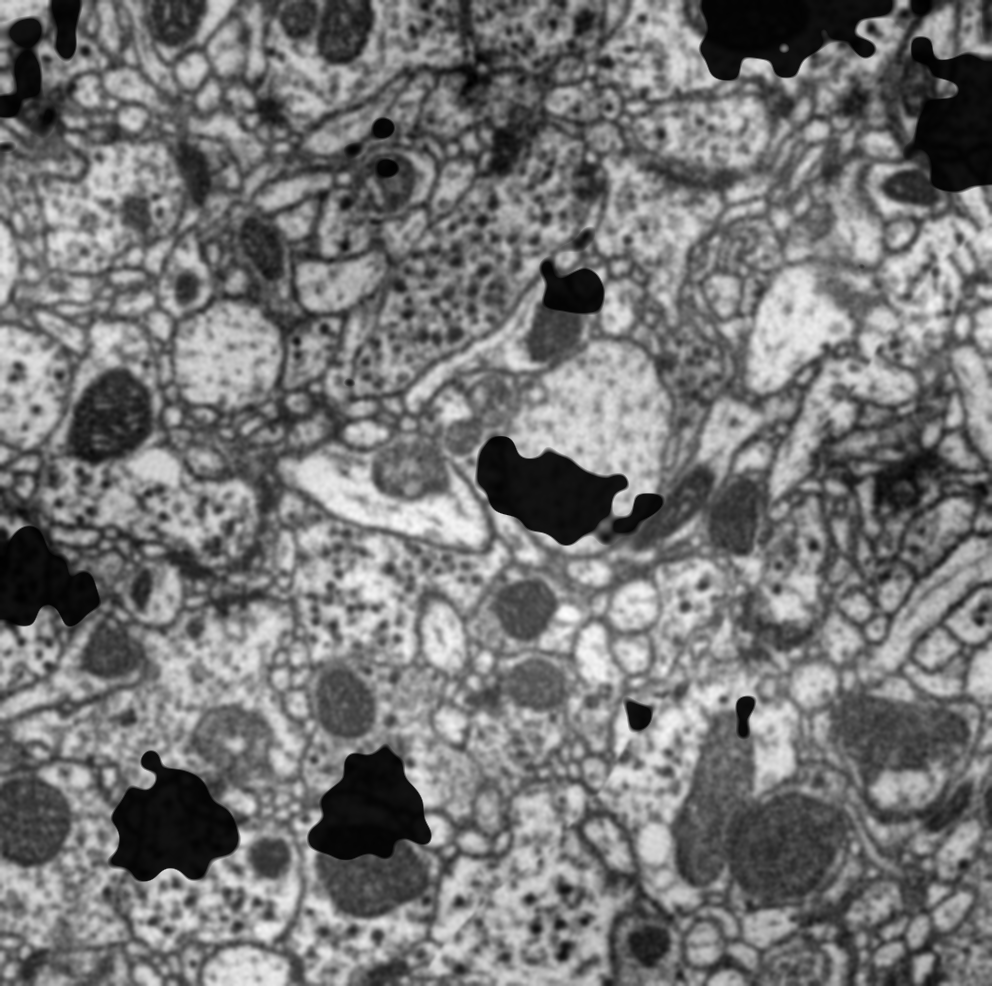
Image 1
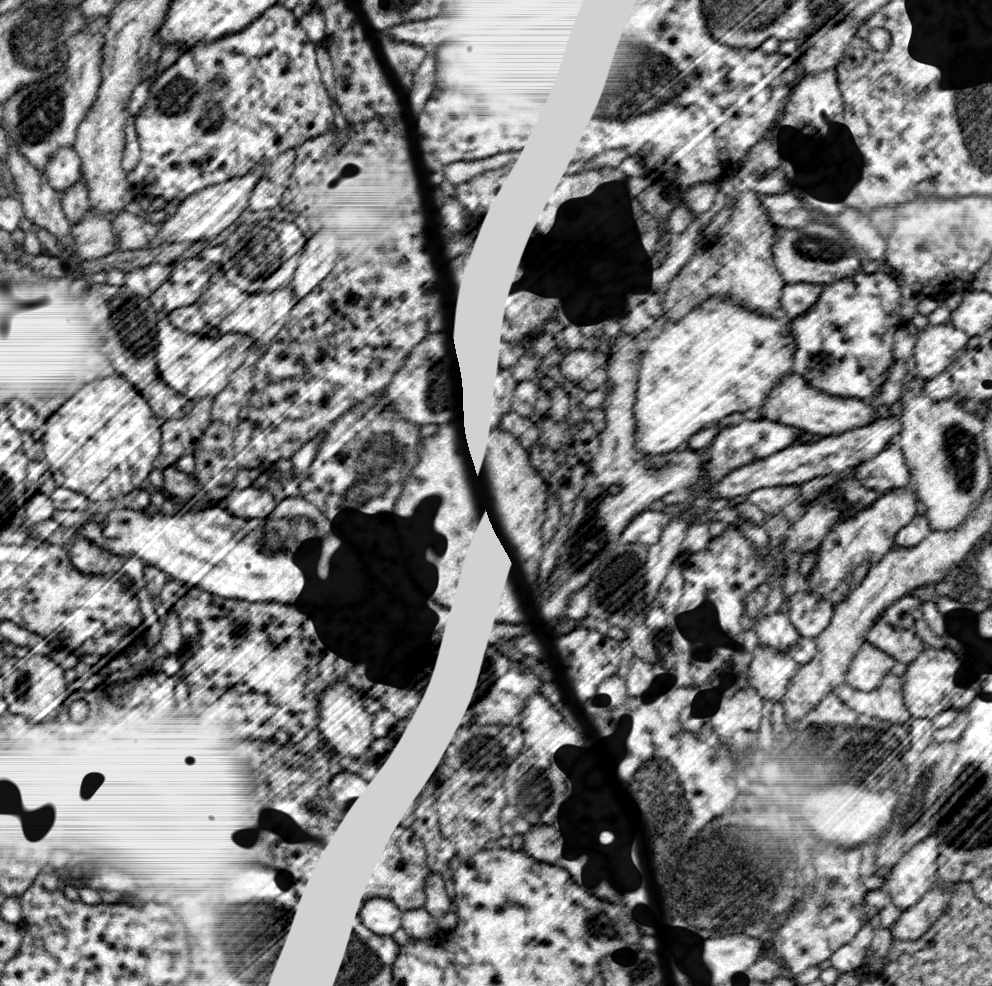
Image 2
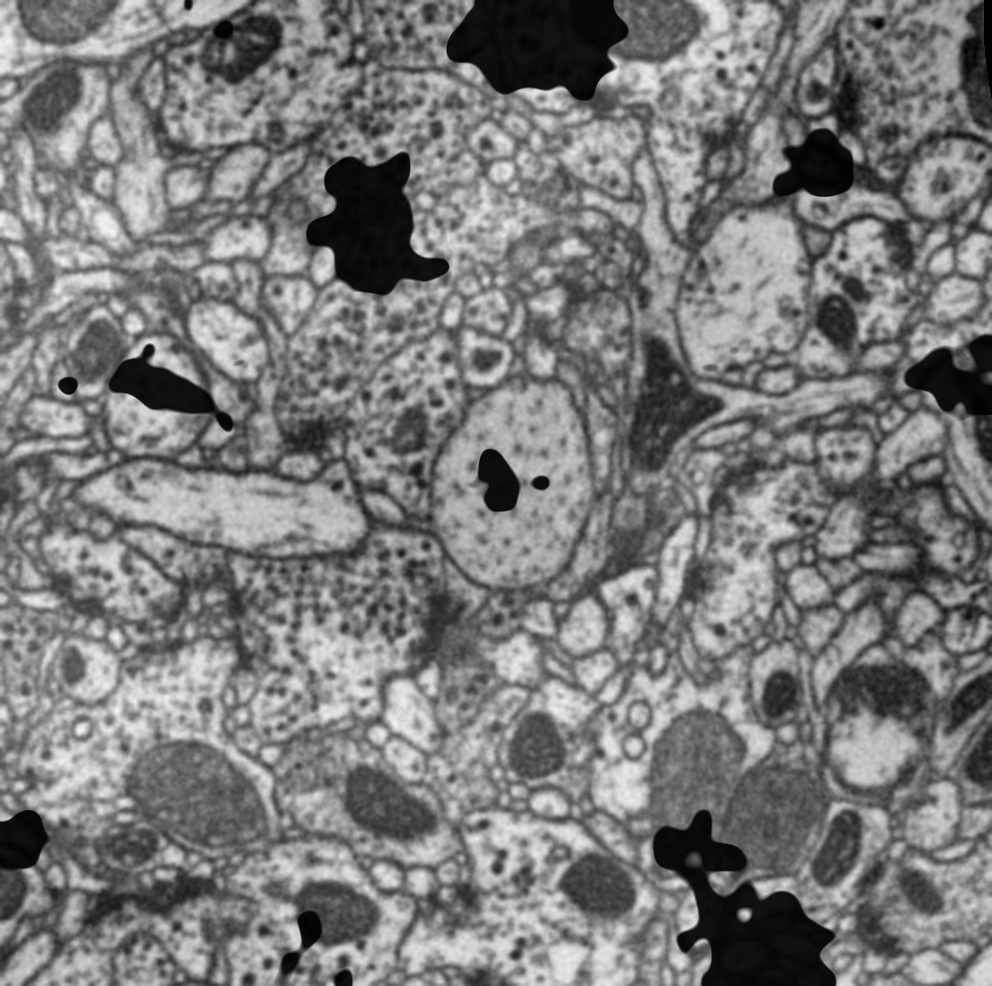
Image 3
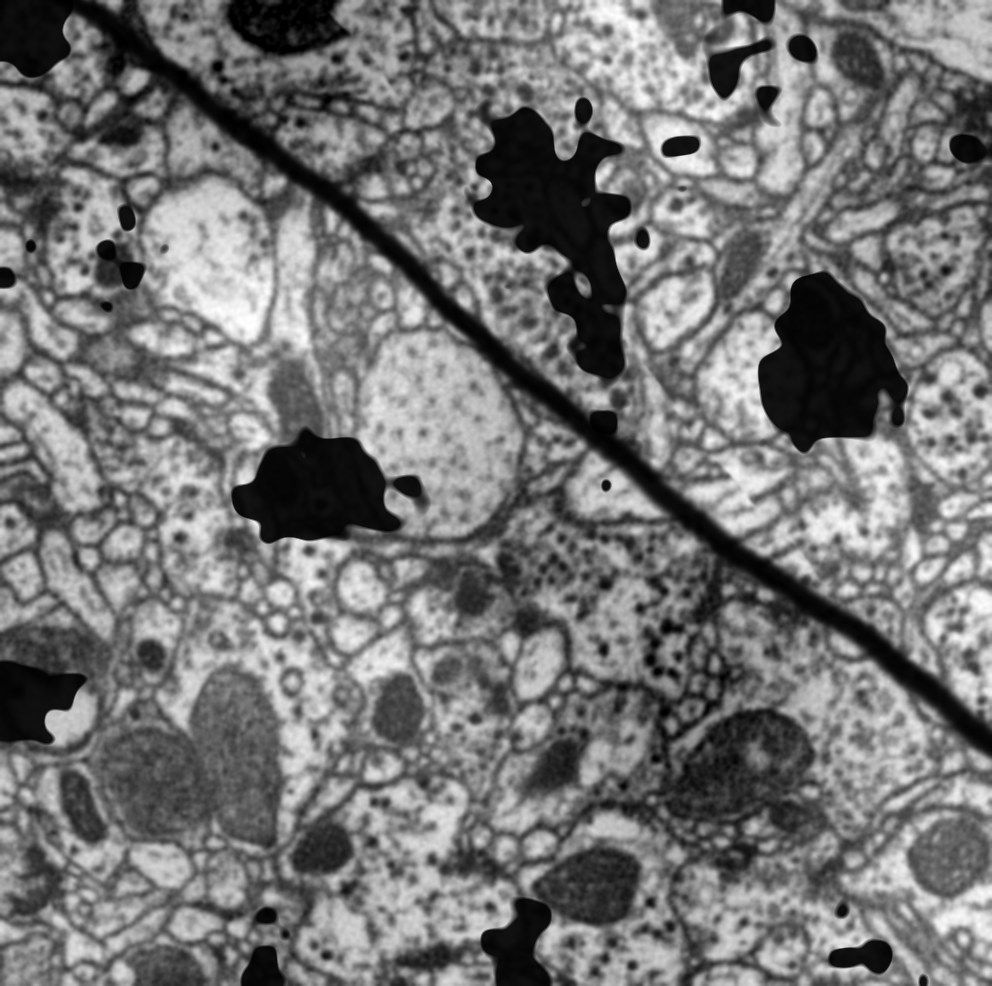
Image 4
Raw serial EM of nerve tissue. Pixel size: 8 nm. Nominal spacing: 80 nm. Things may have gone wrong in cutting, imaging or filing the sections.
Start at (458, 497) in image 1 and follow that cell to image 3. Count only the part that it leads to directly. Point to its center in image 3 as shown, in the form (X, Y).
(257, 513)

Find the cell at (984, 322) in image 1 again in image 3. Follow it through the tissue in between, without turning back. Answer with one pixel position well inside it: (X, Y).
(955, 298)

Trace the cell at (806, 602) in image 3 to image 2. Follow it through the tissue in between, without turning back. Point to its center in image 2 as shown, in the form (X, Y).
(774, 630)

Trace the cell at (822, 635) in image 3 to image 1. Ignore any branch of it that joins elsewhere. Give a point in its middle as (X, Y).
(841, 641)

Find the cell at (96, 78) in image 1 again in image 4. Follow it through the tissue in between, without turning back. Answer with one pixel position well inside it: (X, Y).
(925, 144)

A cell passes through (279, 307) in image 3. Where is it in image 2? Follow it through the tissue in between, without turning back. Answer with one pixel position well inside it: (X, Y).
(263, 315)

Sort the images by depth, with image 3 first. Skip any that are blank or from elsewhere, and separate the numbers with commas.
3, 4, 2, 1

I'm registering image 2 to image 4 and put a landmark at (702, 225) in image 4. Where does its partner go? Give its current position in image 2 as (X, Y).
(175, 291)

